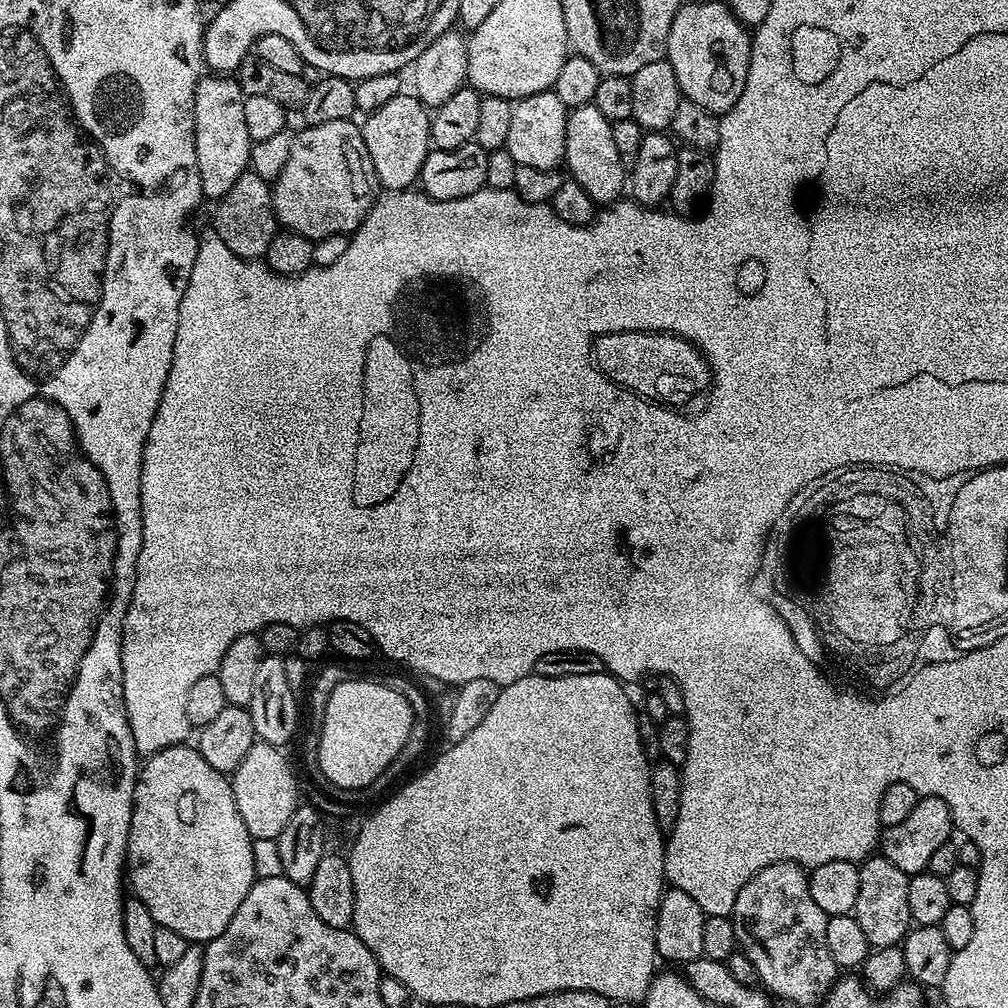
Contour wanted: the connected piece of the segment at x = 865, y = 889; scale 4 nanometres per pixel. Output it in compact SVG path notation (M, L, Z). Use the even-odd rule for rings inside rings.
M873 854L860 864L858 902L854 913L858 926L866 934L872 948L897 946L913 927L910 914L908 875L882 854Z

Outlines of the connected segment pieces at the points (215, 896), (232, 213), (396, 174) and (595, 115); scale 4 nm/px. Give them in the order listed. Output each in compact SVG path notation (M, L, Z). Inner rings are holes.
M188 742L175 744L147 757L139 765L136 789L132 795L126 880L130 885L131 895L140 900L142 906L146 906L146 910L150 910L150 918L154 918L157 926L166 930L174 930L174 934L182 934L182 938L186 938L190 942L207 942L218 938L218 934L222 934L226 930L226 926L230 926L230 918L234 918L238 906L242 906L242 898L246 898L246 894L250 894L250 886L257 880L258 871L256 872L256 852L252 849L254 841L252 835L246 830L246 822L242 822L242 814L238 814L238 802L234 802L231 779L225 773L214 770L214 766L210 766L210 762L206 762L206 758L202 758L199 747L192 745L191 748L190 745L191 743Z
M251 170L243 172L226 190L226 194L215 201L216 213L212 216L214 234L238 254L243 260L260 260L266 254L270 242L278 231L276 211L272 205L272 189L269 181L258 178Z
M414 94L390 98L382 110L374 110L363 117L362 131L381 189L388 192L411 189L419 181L422 162L426 162L432 143L432 121L424 103Z
M593 103L571 109L566 122L564 164L567 175L578 182L598 206L614 204L626 192L626 166L618 154L618 146L614 146L612 125L613 121L605 118Z

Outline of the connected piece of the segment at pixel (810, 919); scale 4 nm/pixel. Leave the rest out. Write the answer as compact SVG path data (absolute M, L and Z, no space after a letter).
M774 862L754 874L742 890L738 890L730 917L737 945L748 955L756 971L757 981L777 1001L812 1004L827 996L838 979L838 969L826 946L826 922L829 916L810 898L808 872L794 862Z

